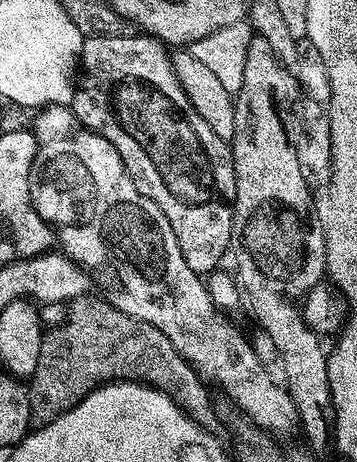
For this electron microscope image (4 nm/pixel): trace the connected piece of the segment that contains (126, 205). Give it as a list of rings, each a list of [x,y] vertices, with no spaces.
[[[47,105],[37,114],[40,115],[34,125],[36,155],[28,170],[30,200],[41,217],[58,231],[58,242],[64,245],[61,246],[63,253],[88,271],[89,279],[104,289],[101,290],[102,297],[111,306],[161,330],[205,383],[216,385],[220,389],[217,391],[230,399],[254,425],[269,432],[294,426],[298,419],[287,389],[279,381],[272,382],[272,374],[256,355],[255,348],[212,299],[205,279],[195,274],[186,260],[182,260],[182,248],[178,248],[170,220],[166,220],[162,208],[158,208],[154,200],[138,192],[114,144],[86,129],[68,106]]]

